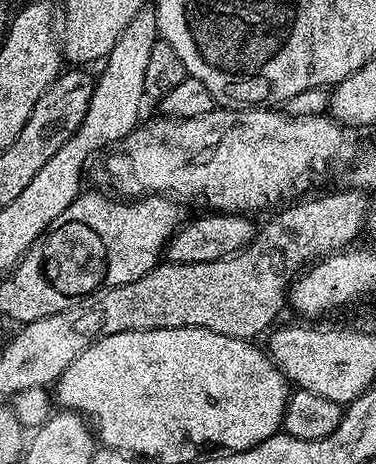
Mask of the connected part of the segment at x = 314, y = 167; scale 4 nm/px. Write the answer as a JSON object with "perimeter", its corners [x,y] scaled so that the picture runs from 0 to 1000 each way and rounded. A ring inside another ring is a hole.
{"perimeter":[[[574,235],[511,256],[420,254],[372,263],[293,328],[285,377],[319,422],[441,420],[476,433],[511,429],[572,459],[718,457],[755,433],[814,422],[827,392],[854,384],[870,358],[923,317],[926,284],[878,246],[779,252],[742,235]]]}

